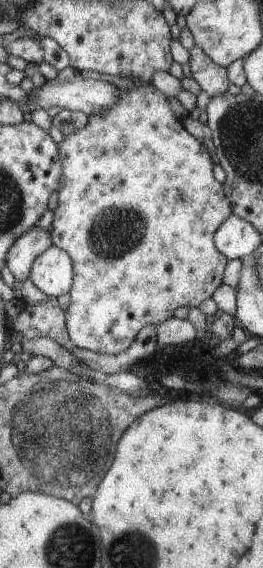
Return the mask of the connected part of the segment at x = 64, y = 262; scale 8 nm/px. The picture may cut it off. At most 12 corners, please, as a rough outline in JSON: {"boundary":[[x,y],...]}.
{"boundary":[[54,244],[30,268],[47,297],[73,288],[74,263]]}

